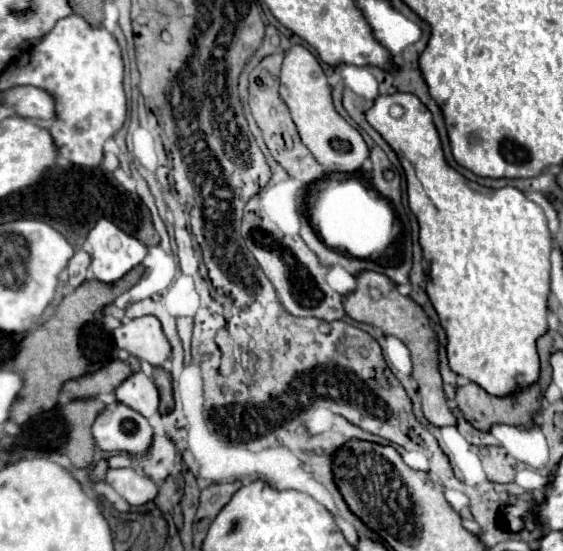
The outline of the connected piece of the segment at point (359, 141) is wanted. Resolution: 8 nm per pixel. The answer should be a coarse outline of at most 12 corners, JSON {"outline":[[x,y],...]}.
{"outline":[[292,44],[280,98],[300,140],[330,172],[368,158],[364,138],[334,110],[318,60]]}

